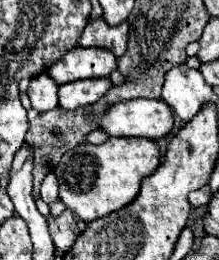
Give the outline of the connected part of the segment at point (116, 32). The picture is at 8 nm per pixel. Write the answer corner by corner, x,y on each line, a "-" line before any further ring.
96,18
94,22
90,20
82,32
80,46
100,46
112,50
118,58
126,52
126,42
128,42
129,24
124,21
118,26
108,26
102,18

